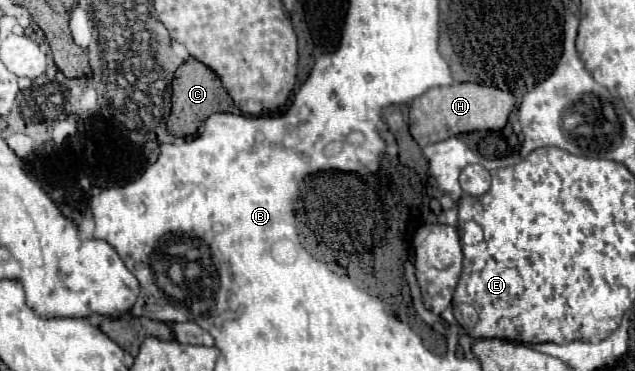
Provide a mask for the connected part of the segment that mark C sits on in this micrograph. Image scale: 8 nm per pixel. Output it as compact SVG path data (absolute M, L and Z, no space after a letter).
M189 57L175 71L175 79L173 79L173 107L171 107L171 115L167 119L167 131L171 135L191 137L191 135L195 135L199 131L201 123L213 111L233 111L233 113L239 113L239 109L235 107L235 103L229 97L227 89L221 85L221 79L207 65L203 65L195 57Z

